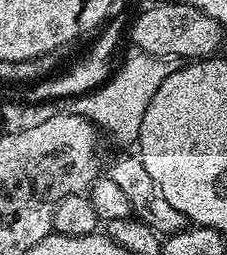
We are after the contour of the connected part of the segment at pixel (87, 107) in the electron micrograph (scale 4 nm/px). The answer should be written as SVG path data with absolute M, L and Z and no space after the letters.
M137 57L130 59L122 68L113 72L102 86L80 95L73 100L73 114L84 117L93 123L99 132L111 135L122 143L137 144L140 133L140 121L144 121L144 109L148 109L148 101L156 97L156 89L174 72L176 63L173 59L155 59L153 57Z

